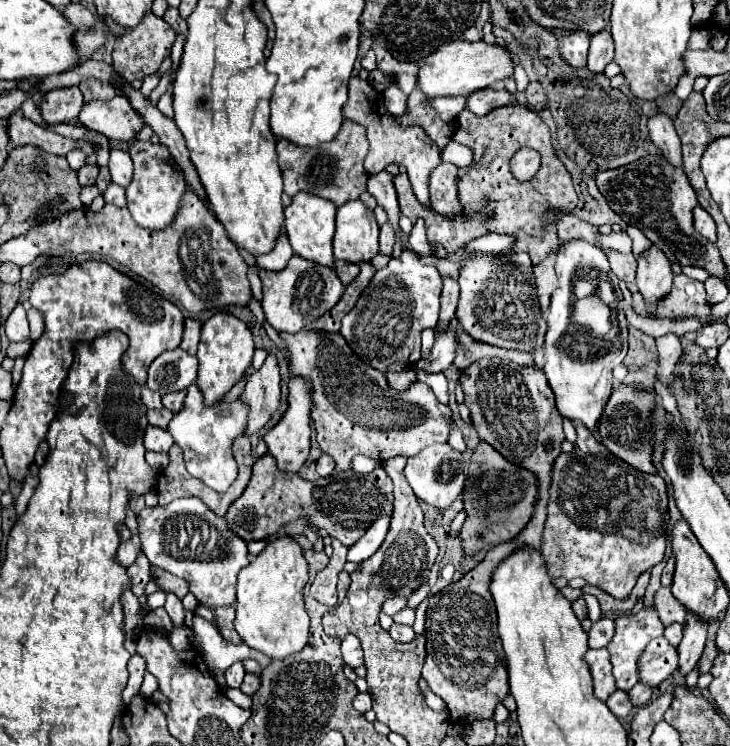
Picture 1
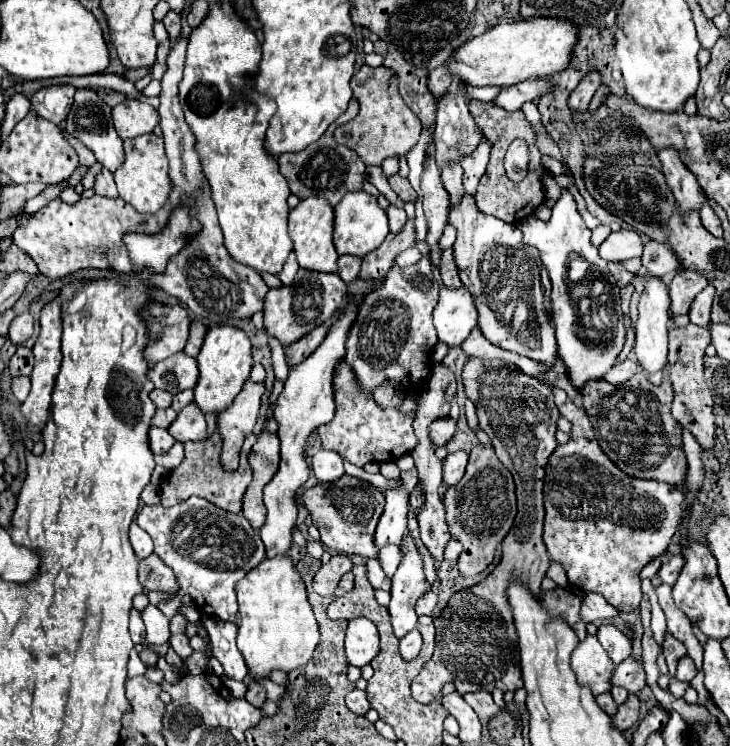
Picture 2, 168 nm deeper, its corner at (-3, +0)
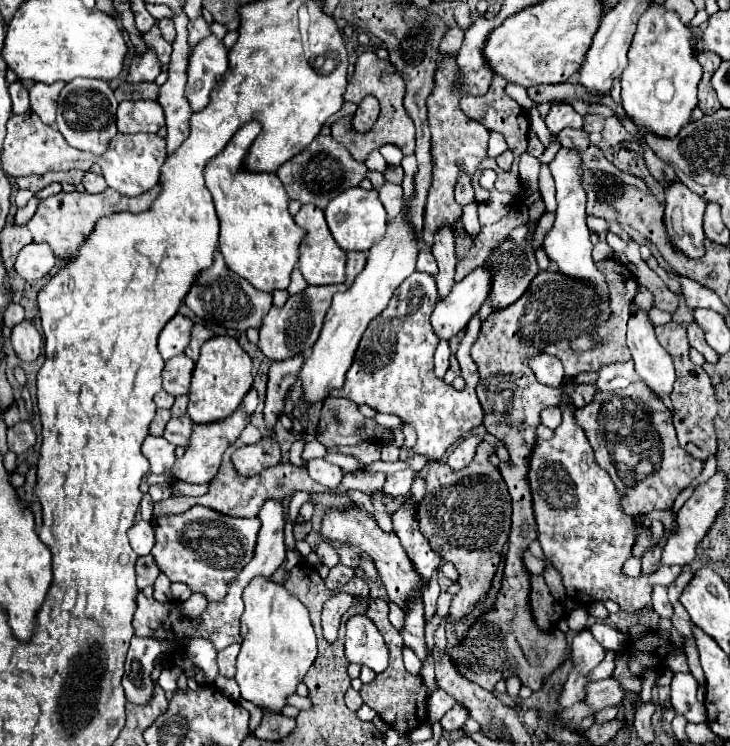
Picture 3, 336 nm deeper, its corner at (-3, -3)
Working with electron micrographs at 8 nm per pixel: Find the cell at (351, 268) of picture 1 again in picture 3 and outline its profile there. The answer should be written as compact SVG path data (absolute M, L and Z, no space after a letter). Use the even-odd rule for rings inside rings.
M346 253L346 287L352 287L356 275L364 269L366 263L366 255L364 253Z

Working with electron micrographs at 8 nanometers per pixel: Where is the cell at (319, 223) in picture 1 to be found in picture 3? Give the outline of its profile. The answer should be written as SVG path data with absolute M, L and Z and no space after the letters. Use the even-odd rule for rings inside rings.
M302 205L300 211L294 215L296 225L300 225L306 231L306 237L300 247L300 257L298 257L298 267L304 275L304 279L310 285L334 285L334 283L344 283L344 263L346 263L346 253L336 245L332 233L328 231L324 211L314 207L314 205Z

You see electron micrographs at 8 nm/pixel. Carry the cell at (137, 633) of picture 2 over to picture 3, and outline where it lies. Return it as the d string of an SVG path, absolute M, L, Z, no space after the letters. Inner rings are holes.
M132 637L128 659L126 659L126 673L122 679L126 699L130 703L142 705L152 697L154 681L150 673L154 669L154 659L168 653L172 647L170 643L162 643L160 639L150 637Z

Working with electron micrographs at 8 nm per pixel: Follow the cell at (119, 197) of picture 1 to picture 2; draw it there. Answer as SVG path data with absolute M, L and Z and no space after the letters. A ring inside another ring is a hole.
M102 168L100 174L96 176L96 182L94 182L94 192L100 194L100 196L108 196L108 198L118 198L118 192L116 192L116 184L114 184L114 178L112 178L112 172Z

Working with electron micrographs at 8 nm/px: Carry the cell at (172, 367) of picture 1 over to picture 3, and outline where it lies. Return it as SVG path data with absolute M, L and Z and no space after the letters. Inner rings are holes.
M178 355L166 361L166 367L162 371L162 387L170 395L186 395L190 389L190 379L194 371L194 361L186 355Z

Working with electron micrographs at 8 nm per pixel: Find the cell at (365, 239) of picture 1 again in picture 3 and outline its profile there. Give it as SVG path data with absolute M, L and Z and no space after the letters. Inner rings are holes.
M354 187L350 191L342 191L342 195L338 195L336 199L332 199L328 203L324 213L326 213L326 221L328 221L328 227L330 227L330 233L334 235L336 243L344 251L368 253L370 247L374 243L378 243L378 239L382 237L382 233L386 231L386 225L388 225L384 205L378 199L378 193L374 189L364 191L362 187Z

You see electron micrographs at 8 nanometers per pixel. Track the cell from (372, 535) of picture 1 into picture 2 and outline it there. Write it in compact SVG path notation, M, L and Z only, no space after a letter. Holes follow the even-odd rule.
M400 484L398 488L388 488L384 490L384 498L386 498L386 506L384 506L384 514L380 516L378 528L376 528L376 544L378 548L394 542L398 544L398 540L402 540L402 532L406 532L406 516L408 516L408 490L404 484Z

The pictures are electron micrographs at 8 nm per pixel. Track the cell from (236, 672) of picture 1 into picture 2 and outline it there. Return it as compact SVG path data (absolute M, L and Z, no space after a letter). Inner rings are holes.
M202 614L208 638L212 642L212 654L220 660L224 674L234 680L246 678L246 662L242 660L242 654L236 648L236 634L238 628L234 622L224 622L212 616Z

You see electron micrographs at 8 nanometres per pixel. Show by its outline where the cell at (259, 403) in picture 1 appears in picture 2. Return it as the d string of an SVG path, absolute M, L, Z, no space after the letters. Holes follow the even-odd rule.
M248 380L242 392L236 396L234 404L218 414L218 432L222 436L220 464L224 470L238 468L240 446L244 442L244 436L250 434L256 424L262 394L264 384L254 384Z

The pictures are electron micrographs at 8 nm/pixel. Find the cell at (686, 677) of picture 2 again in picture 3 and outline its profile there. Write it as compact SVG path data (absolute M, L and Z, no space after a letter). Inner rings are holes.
M674 673L672 677L672 707L692 723L706 723L706 707L696 699L698 681L692 673Z

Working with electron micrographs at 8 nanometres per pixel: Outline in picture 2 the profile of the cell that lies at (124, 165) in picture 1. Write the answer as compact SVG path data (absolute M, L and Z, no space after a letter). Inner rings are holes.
M78 88L74 94L74 102L70 106L68 118L66 118L66 132L74 138L78 138L86 148L90 148L96 156L96 160L114 172L118 164L122 164L124 148L122 148L122 138L116 134L114 124L112 124L112 108L98 96L94 88Z

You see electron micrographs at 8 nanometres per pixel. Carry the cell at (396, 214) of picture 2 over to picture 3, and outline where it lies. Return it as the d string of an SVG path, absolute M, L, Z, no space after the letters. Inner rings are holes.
M386 183L380 191L380 201L388 213L388 219L394 219L400 215L402 207L404 207L404 199L402 199L402 187L394 185L394 183Z

